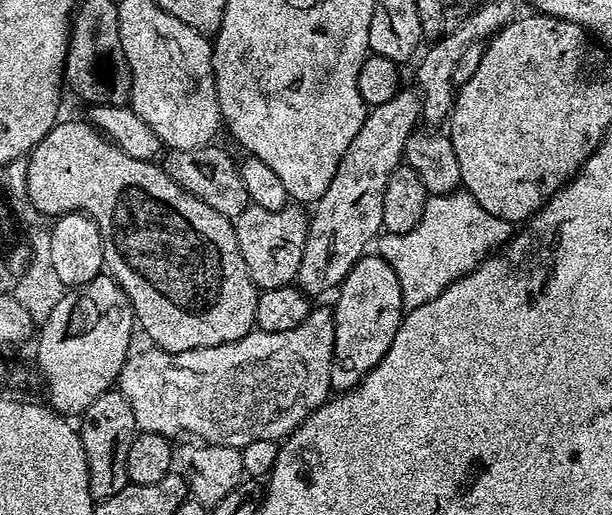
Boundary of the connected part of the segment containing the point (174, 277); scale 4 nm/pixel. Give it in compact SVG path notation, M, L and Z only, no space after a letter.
M61 119L34 146L26 157L28 169L26 170L26 180L24 192L28 200L44 216L55 218L64 216L68 212L84 212L92 218L102 234L102 246L104 247L104 267L107 275L118 282L118 286L126 294L126 298L132 307L132 315L135 323L144 327L146 335L152 339L151 343L164 352L181 352L182 350L198 350L206 346L218 346L222 342L234 342L242 338L247 332L253 331L256 323L256 298L258 289L255 282L250 278L246 270L246 262L242 262L242 250L238 250L238 238L236 237L236 225L228 220L218 210L210 210L206 202L194 198L170 174L166 174L159 163L150 160L139 160L130 158L126 150L122 150L113 140L103 136L98 129L93 128L87 119L84 120L64 120Z

